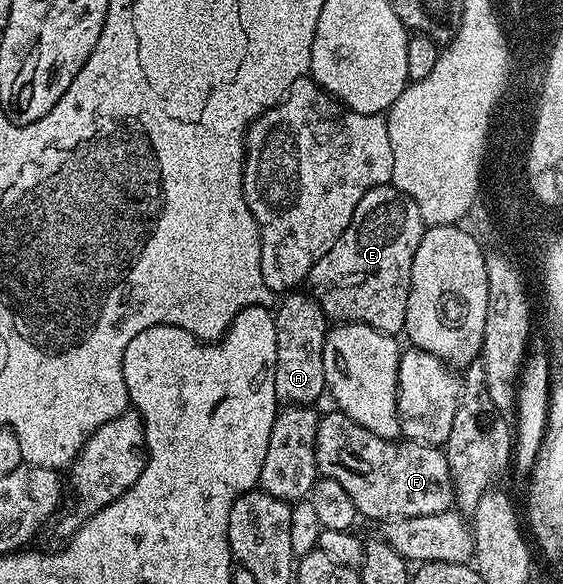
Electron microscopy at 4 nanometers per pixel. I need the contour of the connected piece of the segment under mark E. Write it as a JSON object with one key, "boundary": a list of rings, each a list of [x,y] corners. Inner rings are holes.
{"boundary":[[[386,185],[371,189],[363,201],[355,205],[351,225],[347,225],[343,237],[339,237],[339,241],[335,241],[335,245],[331,245],[331,249],[327,249],[327,253],[323,253],[323,257],[319,257],[309,270],[307,287],[313,299],[330,320],[371,325],[392,336],[404,332],[407,297],[411,289],[411,265],[415,249],[419,249],[419,241],[426,230],[419,205],[415,205],[415,201],[411,201],[411,197],[404,195],[399,188]]]}

